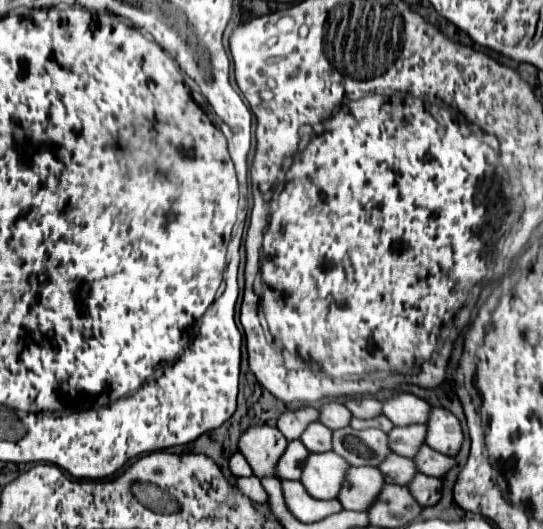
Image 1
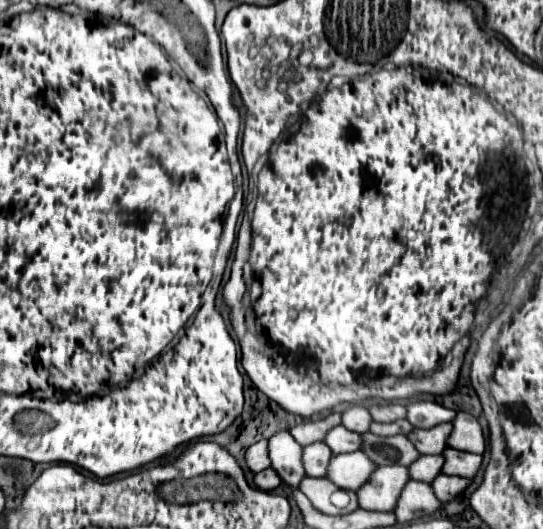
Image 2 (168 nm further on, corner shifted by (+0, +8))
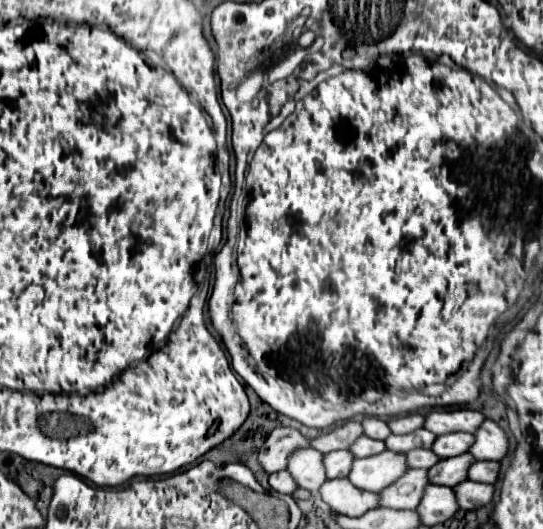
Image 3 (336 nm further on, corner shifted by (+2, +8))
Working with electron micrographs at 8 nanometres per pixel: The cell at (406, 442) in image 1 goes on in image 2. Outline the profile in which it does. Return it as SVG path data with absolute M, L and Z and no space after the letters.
M436 424L428 430L414 428L406 436L420 454L440 454L446 448L446 432L450 432L450 424Z

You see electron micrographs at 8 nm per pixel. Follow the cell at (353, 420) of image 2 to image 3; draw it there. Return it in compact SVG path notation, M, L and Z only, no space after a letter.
M364 418L362 426L366 430L366 436L370 436L374 440L386 440L392 434L388 424L384 420L378 420L378 418Z

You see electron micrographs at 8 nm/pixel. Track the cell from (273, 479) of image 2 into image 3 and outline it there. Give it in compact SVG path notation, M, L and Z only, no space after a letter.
M286 470L270 474L270 486L282 494L294 494L298 490L298 484L294 482L294 478Z

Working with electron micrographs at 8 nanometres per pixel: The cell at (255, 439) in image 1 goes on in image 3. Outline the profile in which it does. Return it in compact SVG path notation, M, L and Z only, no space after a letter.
M314 448L292 454L292 460L288 460L288 472L294 476L300 488L316 492L326 482L326 470L322 458L324 454L320 454Z

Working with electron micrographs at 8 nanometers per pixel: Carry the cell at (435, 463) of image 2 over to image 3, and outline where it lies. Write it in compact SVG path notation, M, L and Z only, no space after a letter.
M462 454L454 458L444 458L436 468L430 468L430 480L432 484L442 484L442 486L456 486L464 480L468 480L468 468L474 464L474 456Z

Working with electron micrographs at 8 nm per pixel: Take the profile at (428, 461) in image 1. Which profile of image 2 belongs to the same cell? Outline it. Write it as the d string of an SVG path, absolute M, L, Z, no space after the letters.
M446 448L442 452L444 456L444 466L442 472L444 474L454 474L454 476L462 476L462 478L472 478L482 462L480 454L472 454L472 452L462 452L462 450L454 450L454 448Z

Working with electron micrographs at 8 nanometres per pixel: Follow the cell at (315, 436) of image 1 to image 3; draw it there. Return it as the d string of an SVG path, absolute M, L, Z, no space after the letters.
M362 436L362 440L356 440L356 446L352 446L350 450L352 450L352 454L356 458L368 458L372 454L384 452L386 450L386 444L384 442L378 442L378 440L372 440L368 436Z

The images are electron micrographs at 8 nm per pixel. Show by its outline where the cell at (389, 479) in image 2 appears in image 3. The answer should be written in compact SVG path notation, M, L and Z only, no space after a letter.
M408 470L404 478L400 478L392 488L386 488L380 492L380 498L384 500L384 508L396 508L396 510L414 510L418 508L428 480L428 470Z

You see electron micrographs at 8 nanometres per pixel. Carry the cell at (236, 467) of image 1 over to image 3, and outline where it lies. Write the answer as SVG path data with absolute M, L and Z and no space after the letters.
M276 428L264 442L258 460L262 468L272 474L288 468L288 458L300 448L310 448L310 438L300 434L296 428Z

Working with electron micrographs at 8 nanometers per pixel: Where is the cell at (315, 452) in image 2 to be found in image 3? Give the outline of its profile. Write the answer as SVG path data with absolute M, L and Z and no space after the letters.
M338 450L324 456L324 464L328 470L328 478L346 478L350 474L354 462L354 454L350 450Z

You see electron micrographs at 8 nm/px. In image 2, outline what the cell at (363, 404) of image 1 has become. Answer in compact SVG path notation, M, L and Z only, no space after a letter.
M394 402L368 406L368 412L376 422L394 422L394 420L400 420L406 416L406 408L402 404L394 404Z

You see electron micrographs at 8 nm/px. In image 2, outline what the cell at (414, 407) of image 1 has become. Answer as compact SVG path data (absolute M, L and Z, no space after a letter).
M414 400L406 404L406 420L416 428L432 428L440 422L450 422L454 418L454 410L444 408L430 400Z

